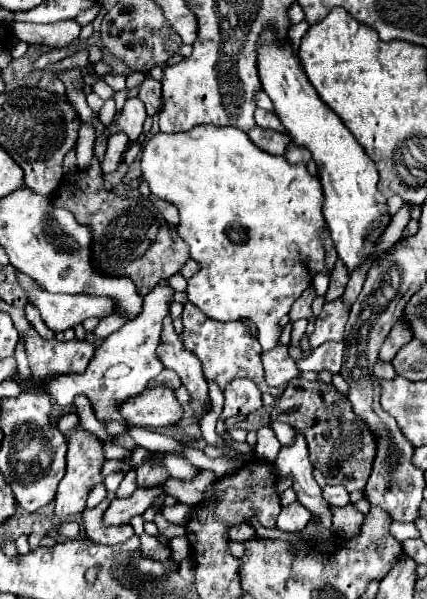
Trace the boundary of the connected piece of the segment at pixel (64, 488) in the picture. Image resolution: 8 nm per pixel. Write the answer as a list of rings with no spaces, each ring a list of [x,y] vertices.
[[[77,429],[77,433],[69,439],[69,451],[67,451],[67,473],[60,481],[55,496],[55,511],[51,517],[41,517],[33,523],[33,531],[29,535],[29,547],[37,549],[39,541],[43,537],[49,535],[51,529],[55,529],[59,525],[59,519],[71,517],[75,513],[81,513],[85,509],[85,499],[87,499],[87,491],[95,485],[103,481],[101,475],[101,465],[103,465],[105,457],[103,457],[103,443],[89,431]]]

